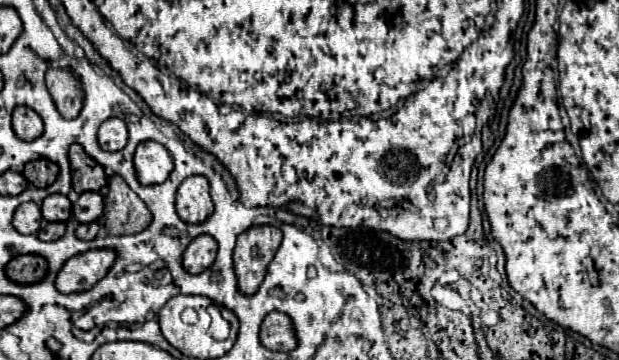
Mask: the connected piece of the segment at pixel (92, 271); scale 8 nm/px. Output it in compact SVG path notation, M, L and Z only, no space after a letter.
M89 250L69 258L57 274L55 288L61 294L85 292L95 286L115 260L113 250Z

